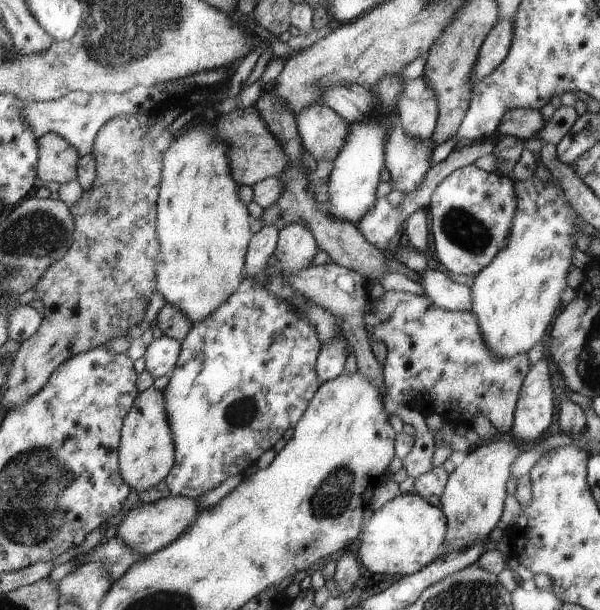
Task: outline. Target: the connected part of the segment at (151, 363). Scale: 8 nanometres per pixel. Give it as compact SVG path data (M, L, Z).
M161 336L153 340L146 347L145 370L147 370L153 379L162 377L171 373L175 366L178 365L178 358L182 351L182 344L178 339L172 337Z

